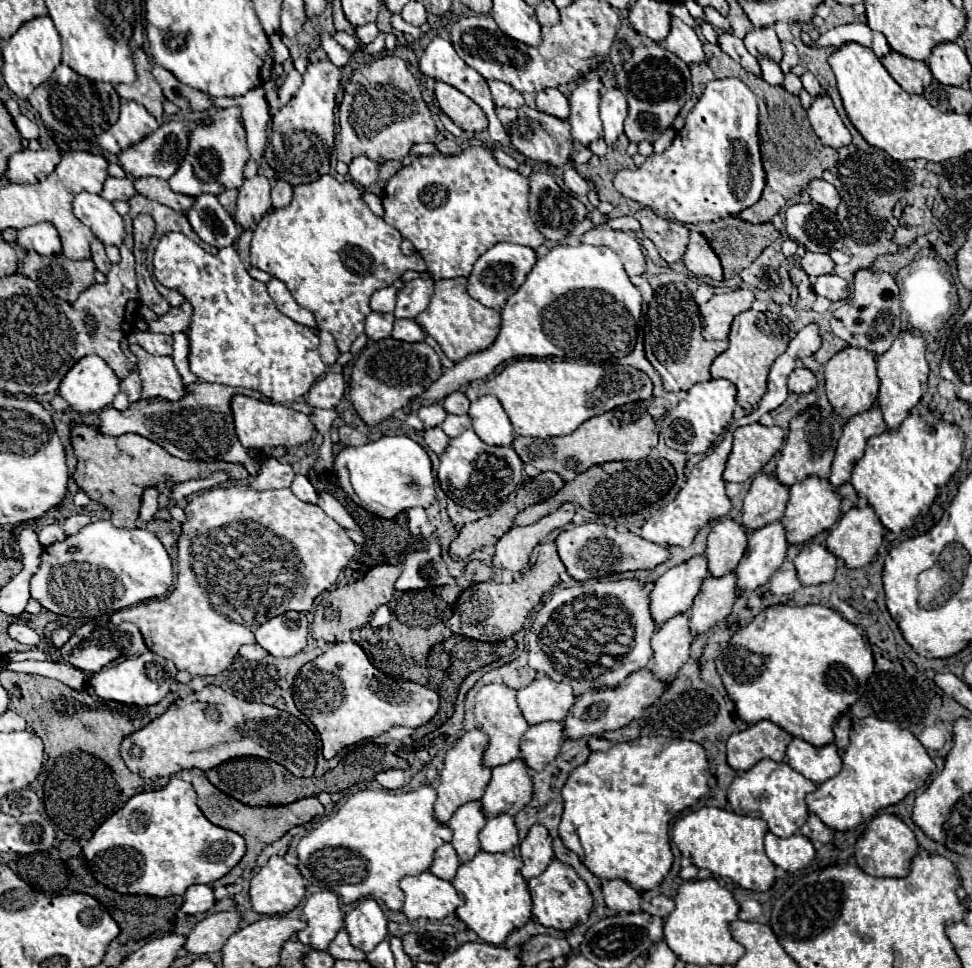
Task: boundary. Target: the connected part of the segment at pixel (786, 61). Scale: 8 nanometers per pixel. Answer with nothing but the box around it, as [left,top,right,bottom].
[780,42,798,74]

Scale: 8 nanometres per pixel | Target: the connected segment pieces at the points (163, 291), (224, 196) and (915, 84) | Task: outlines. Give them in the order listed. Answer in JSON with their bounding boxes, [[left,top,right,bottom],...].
[[153,277,184,306],[218,190,238,214],[882,52,932,94]]

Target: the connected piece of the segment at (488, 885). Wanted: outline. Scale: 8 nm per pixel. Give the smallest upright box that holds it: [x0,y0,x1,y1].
[452,852,532,944]

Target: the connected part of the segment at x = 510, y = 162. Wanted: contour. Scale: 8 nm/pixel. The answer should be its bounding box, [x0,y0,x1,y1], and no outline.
[493,149,518,170]

